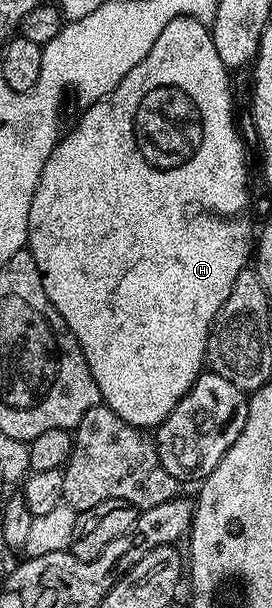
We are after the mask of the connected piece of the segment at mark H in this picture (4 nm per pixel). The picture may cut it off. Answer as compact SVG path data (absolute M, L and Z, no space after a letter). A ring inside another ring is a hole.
M193 16L174 18L166 30L158 34L158 42L150 46L150 54L146 54L146 58L142 58L142 62L138 62L138 66L134 66L122 82L118 82L110 95L87 105L81 111L84 113L80 121L56 141L52 153L44 160L44 169L40 171L40 181L30 202L26 250L34 262L38 262L38 274L42 274L46 298L54 302L54 310L62 314L78 346L82 346L90 374L94 374L94 382L98 382L102 403L114 410L118 418L130 422L130 426L145 430L159 428L205 367L212 319L218 314L222 302L230 298L234 278L238 278L254 252L254 228L252 232L252 220L248 217L248 168L244 165L244 140L232 117L232 84L228 75L230 69L218 56L209 25L195 20Z

